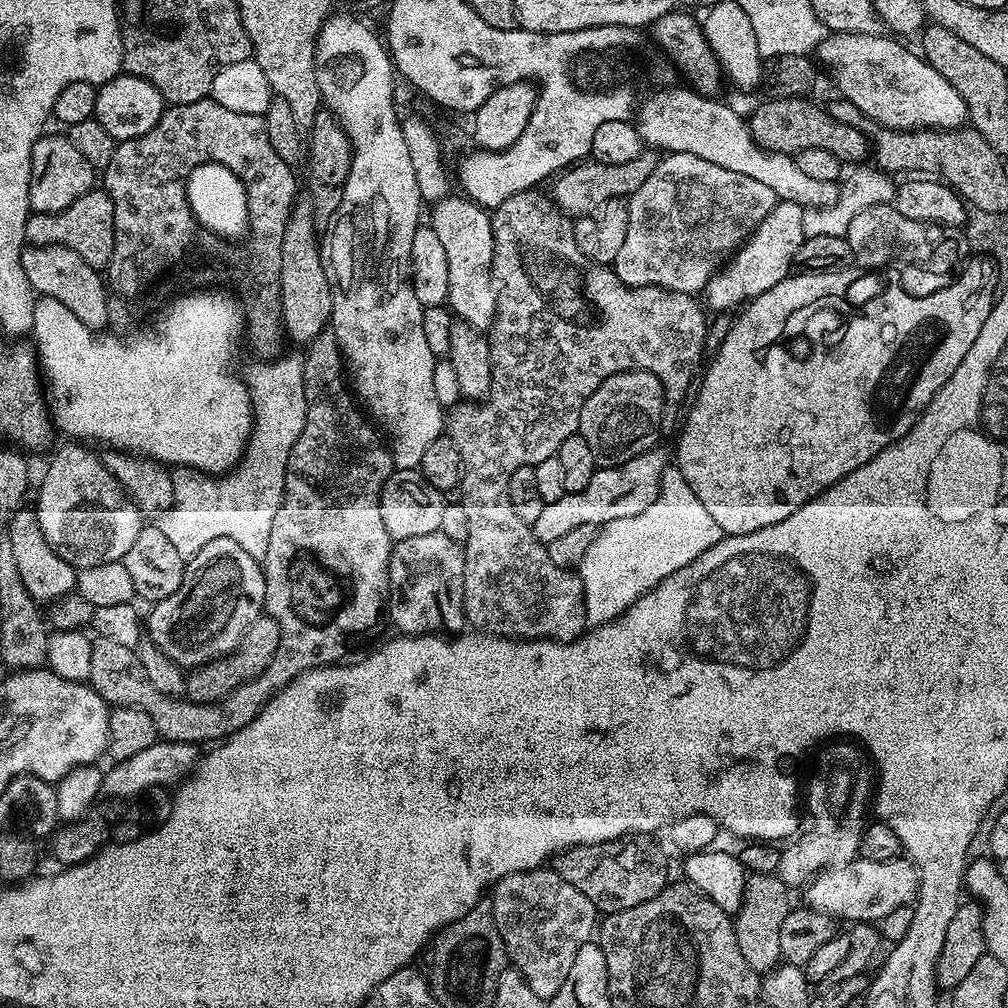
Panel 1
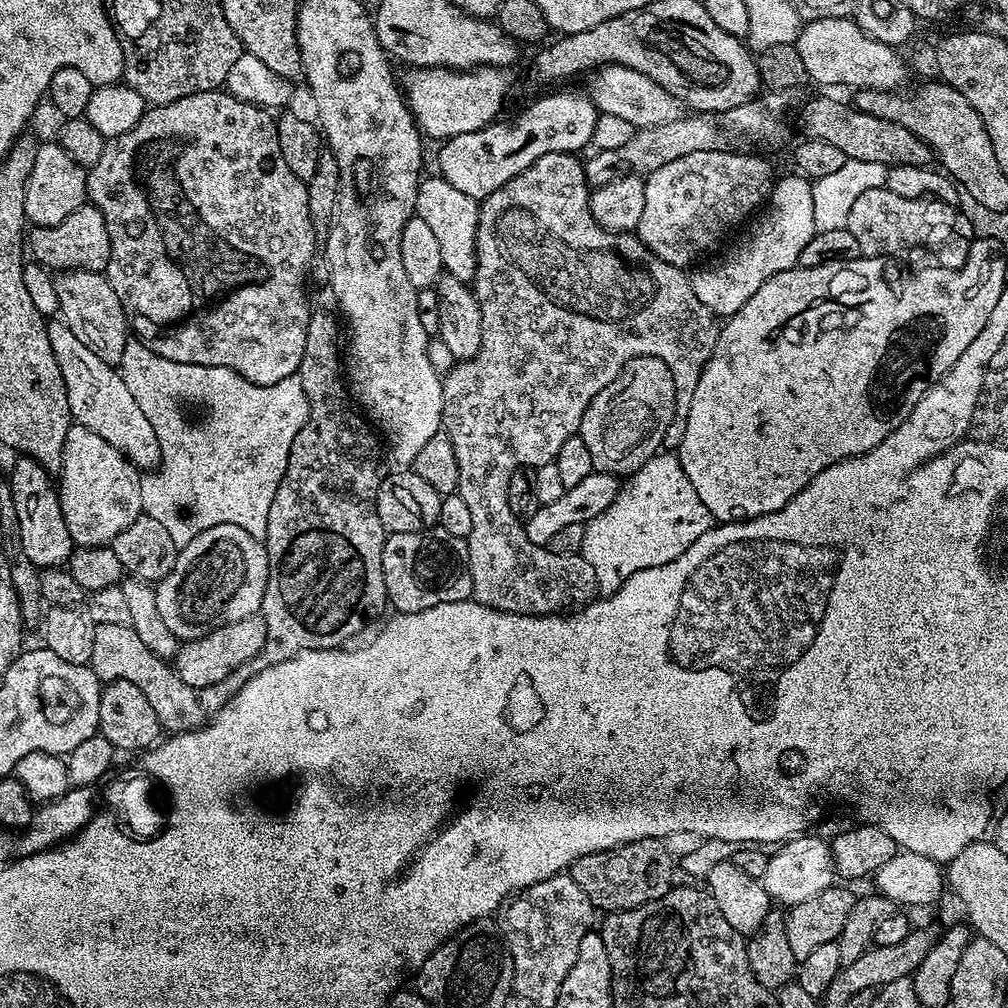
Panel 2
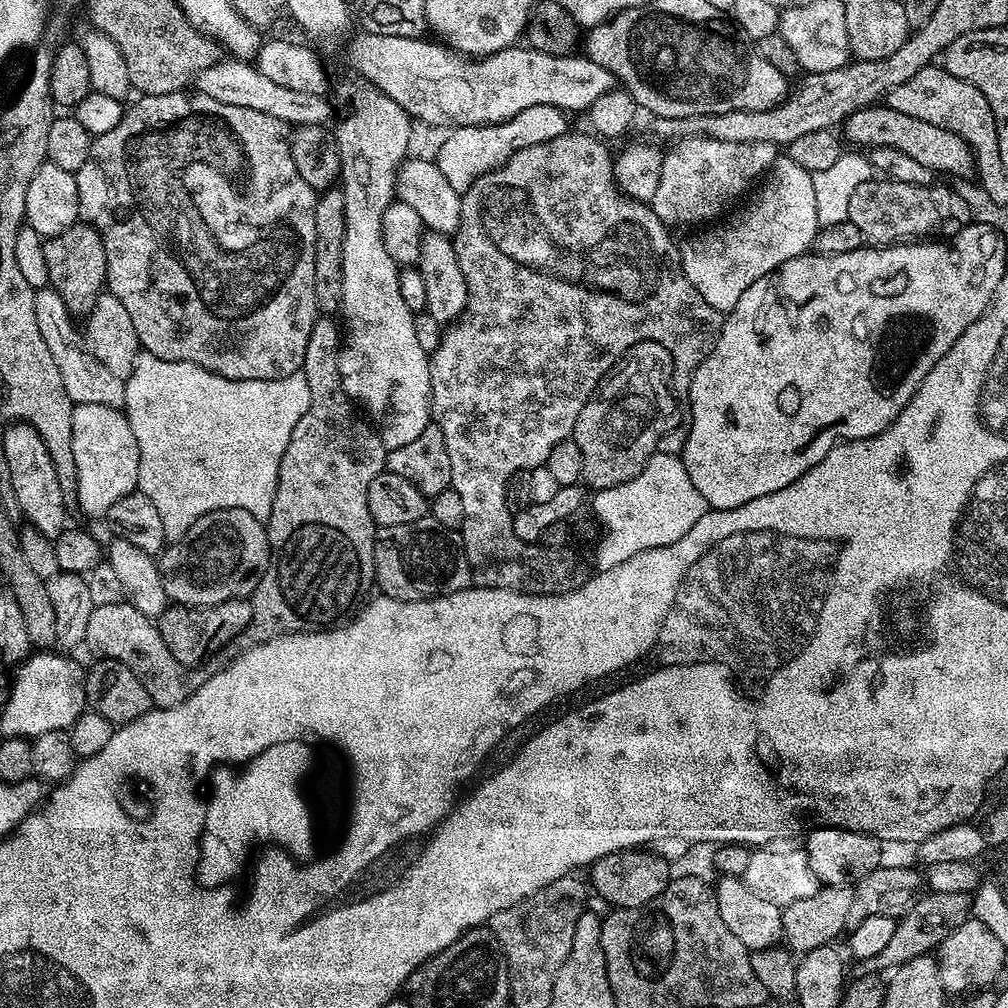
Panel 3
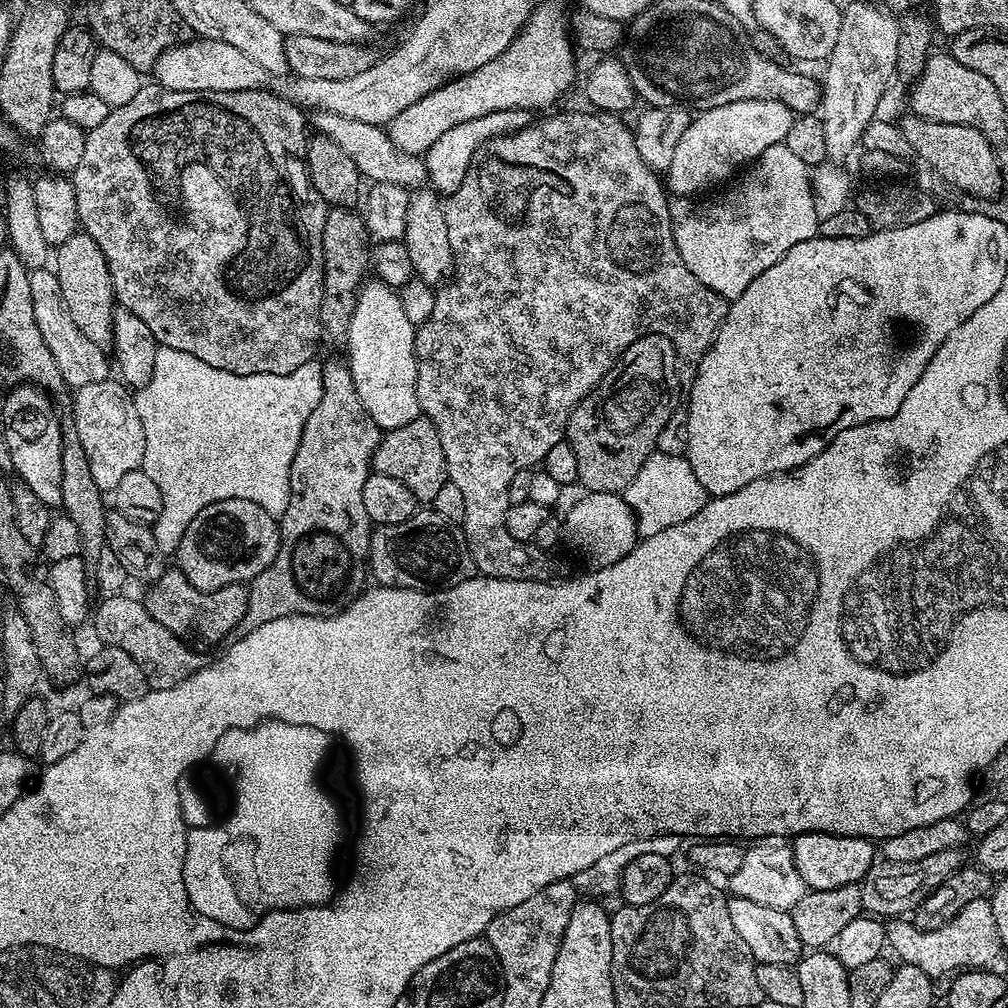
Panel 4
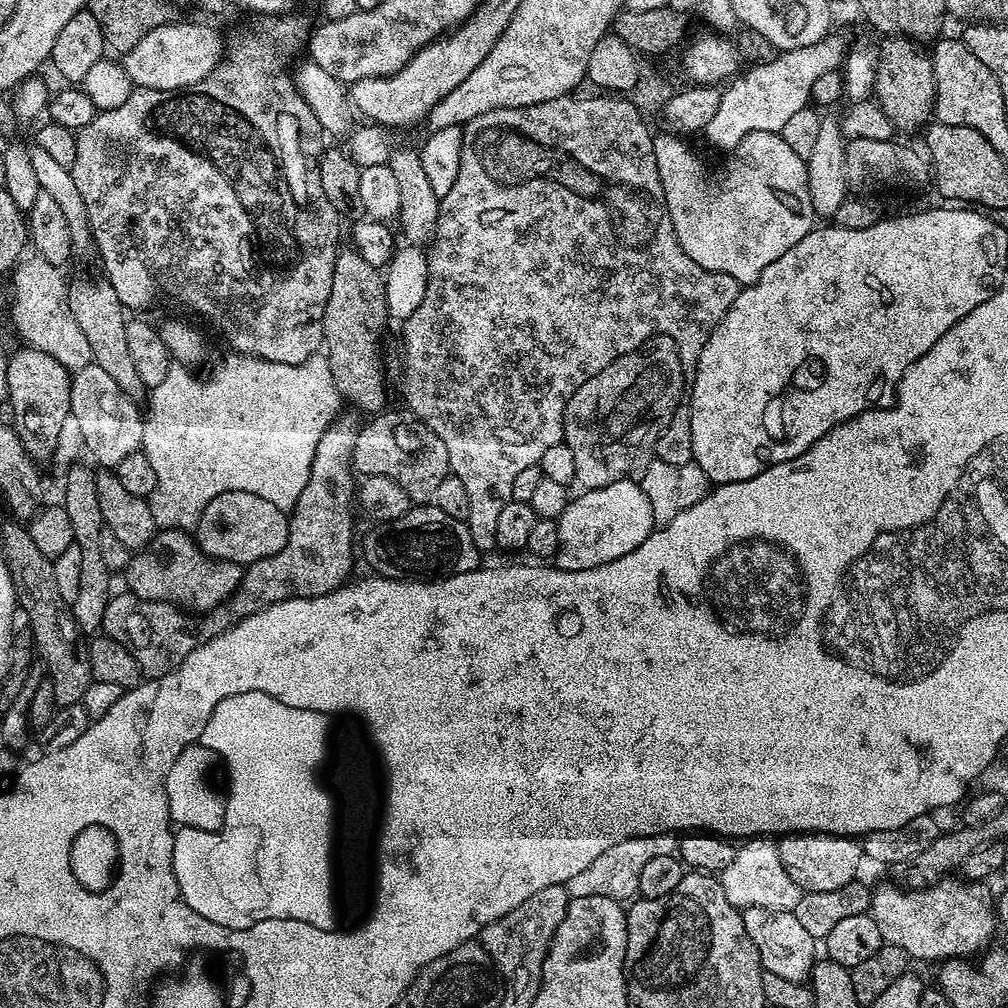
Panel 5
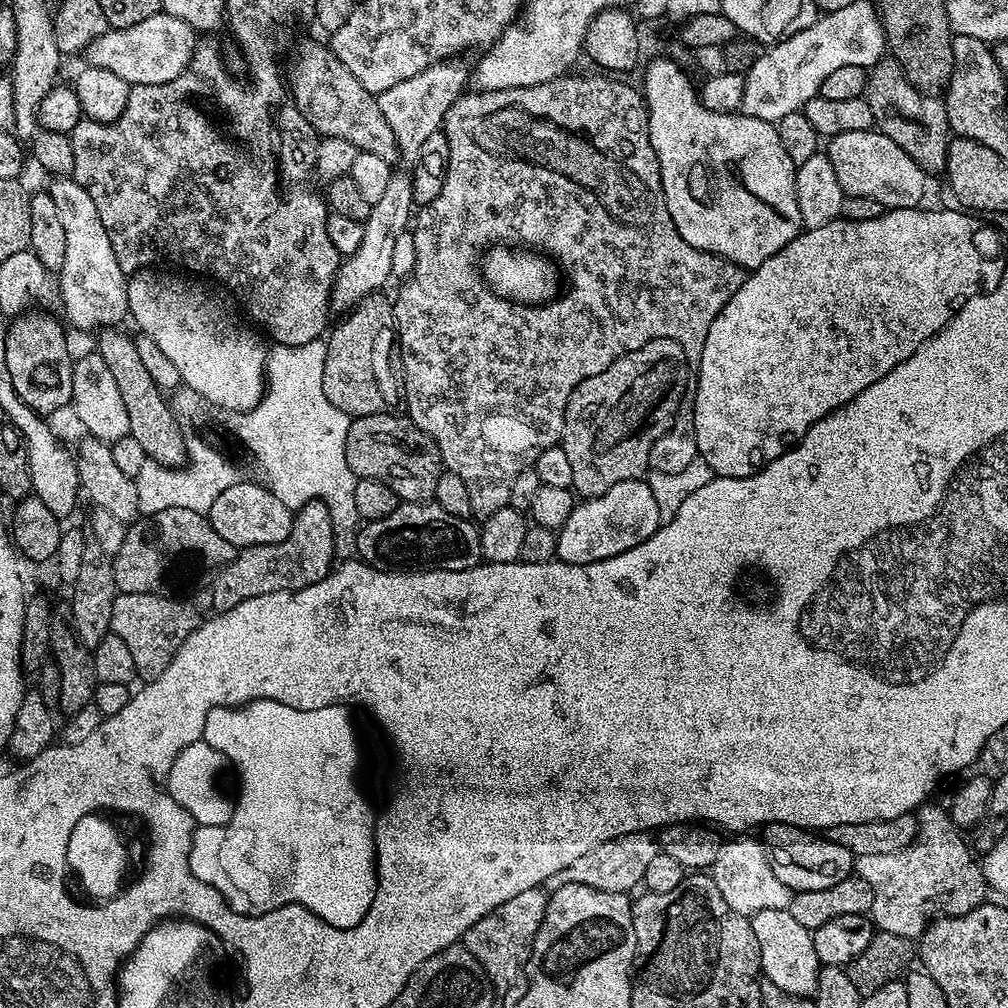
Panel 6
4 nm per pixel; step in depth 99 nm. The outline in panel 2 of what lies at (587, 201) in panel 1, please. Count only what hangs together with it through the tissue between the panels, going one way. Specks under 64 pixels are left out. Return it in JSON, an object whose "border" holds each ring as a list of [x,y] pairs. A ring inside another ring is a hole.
{"border":[[[768,90],[768,93],[766,92],[757,94],[751,100],[742,102],[725,112],[684,114],[679,119],[668,121],[665,124],[654,125],[652,128],[637,128],[635,134],[630,138],[630,142],[625,142],[624,145],[618,146],[614,150],[597,151],[595,153],[596,156],[586,160],[584,164],[584,177],[588,179],[589,185],[603,186],[610,183],[616,177],[653,172],[662,166],[666,166],[666,162],[674,162],[674,158],[682,158],[686,154],[719,152],[735,145],[732,143],[735,140],[742,139],[743,136],[748,140],[765,140],[768,144],[780,144],[788,136],[788,124],[784,119],[787,118],[788,107],[795,102],[797,93],[792,90]]]}

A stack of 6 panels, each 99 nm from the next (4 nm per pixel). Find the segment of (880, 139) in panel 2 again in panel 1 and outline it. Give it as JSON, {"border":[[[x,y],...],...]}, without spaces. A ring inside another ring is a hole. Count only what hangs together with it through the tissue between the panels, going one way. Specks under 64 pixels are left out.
{"border":[[[786,98],[786,99],[765,99],[766,102],[762,103],[752,114],[752,116],[749,115],[748,118],[748,123],[749,123],[749,128],[750,132],[756,142],[757,145],[765,149],[766,151],[770,152],[778,152],[778,153],[784,153],[784,154],[789,154],[791,156],[796,155],[797,152],[801,152],[802,150],[810,150],[812,149],[813,146],[818,146],[818,150],[830,150],[830,154],[834,154],[840,161],[842,162],[847,162],[848,160],[852,164],[859,165],[861,162],[859,160],[864,160],[867,158],[869,159],[870,156],[870,141],[867,136],[863,136],[857,128],[854,126],[850,126],[849,124],[843,124],[842,122],[838,122],[831,114],[829,114],[827,107],[821,106],[819,108],[818,105],[816,104],[811,104],[811,99],[808,98],[801,98],[801,99],[796,99],[796,98]]]}

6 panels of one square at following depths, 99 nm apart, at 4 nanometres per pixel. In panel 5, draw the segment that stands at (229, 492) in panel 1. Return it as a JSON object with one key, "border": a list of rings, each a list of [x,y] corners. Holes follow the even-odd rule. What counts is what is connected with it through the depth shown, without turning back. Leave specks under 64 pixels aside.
{"border":[[[317,354],[297,364],[241,355],[232,359],[236,360],[218,365],[209,380],[195,376],[188,366],[169,367],[166,378],[150,389],[142,451],[157,478],[156,489],[150,495],[157,529],[195,529],[210,501],[230,490],[258,494],[258,498],[266,498],[266,502],[274,502],[283,512],[291,513],[310,476],[318,438],[341,415],[342,397],[330,374],[327,356]]]}

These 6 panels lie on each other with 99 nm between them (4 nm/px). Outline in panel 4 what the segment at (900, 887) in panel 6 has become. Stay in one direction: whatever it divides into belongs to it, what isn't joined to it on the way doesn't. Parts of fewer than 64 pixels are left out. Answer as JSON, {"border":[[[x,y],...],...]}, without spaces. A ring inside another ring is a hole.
{"border":[[[988,898],[970,902],[957,914],[953,920],[942,925],[941,928],[926,928],[917,926],[904,918],[892,918],[886,924],[886,944],[901,957],[903,963],[918,966],[933,978],[939,976],[951,977],[965,970],[984,970],[1002,954],[998,925],[994,920],[994,911]]]}

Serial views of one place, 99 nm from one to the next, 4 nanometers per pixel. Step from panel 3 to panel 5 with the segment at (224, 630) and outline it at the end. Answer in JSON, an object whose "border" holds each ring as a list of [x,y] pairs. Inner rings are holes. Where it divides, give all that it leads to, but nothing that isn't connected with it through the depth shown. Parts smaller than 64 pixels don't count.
{"border":[[[165,528],[131,557],[126,569],[127,591],[150,602],[175,604],[185,613],[207,614],[230,599],[244,577],[245,565],[213,560],[196,545],[187,531]]]}

